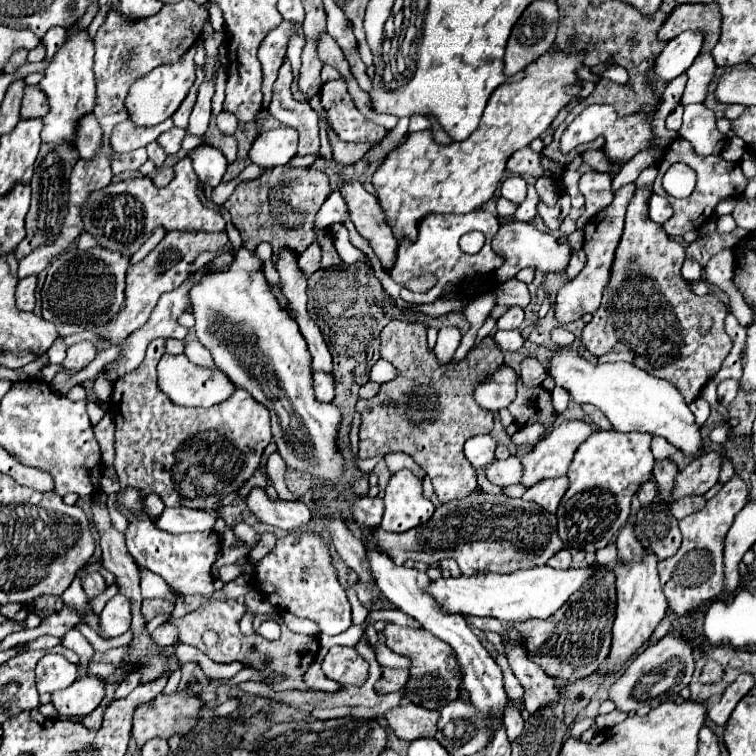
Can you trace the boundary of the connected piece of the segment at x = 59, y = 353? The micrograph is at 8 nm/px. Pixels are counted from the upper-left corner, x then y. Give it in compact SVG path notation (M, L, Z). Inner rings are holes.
M59 336L53 346L47 350L47 356L49 356L49 362L63 362L65 360L65 350L67 350L67 344L65 340Z

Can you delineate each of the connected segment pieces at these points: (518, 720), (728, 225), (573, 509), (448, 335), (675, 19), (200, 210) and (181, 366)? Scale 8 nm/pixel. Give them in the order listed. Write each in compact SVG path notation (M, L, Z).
M509 704L509 706L505 708L503 722L505 722L505 728L507 728L507 736L509 736L511 740L515 740L515 738L519 736L519 732L523 730L523 718L521 718L521 712L517 712L513 704Z
M729 214L729 216L719 216L719 218L717 218L717 232L719 232L719 234L733 232L735 228L737 228L737 224L735 224L735 220L733 220L731 214Z
M597 430L577 450L567 478L569 490L557 510L559 538L577 550L597 552L605 548L629 518L629 504L639 486L653 476L653 434Z
M445 326L439 330L439 338L435 344L435 354L441 362L451 360L451 356L455 354L455 350L461 344L461 330L455 326Z
M695 4L677 6L671 12L671 16L665 20L665 24L659 28L659 40L667 42L667 40L679 36L685 30L699 30L705 36L701 54L711 52L713 46L719 40L719 34L721 34L719 8L715 8L713 4L707 4L707 6L695 6Z
M189 156L175 162L173 174L175 174L173 180L163 188L157 188L153 184L153 180L147 176L139 176L139 178L111 182L101 190L93 190L81 208L85 232L89 232L97 240L97 246L101 246L101 248L133 256L145 244L145 240L155 232L155 228L159 228L159 226L165 228L167 232L171 232L171 230L181 230L181 232L221 232L221 230L225 230L223 216L217 214L213 208L203 206L203 202L199 200L199 186L197 186L199 178L193 170L193 162Z
M163 354L163 358L157 364L157 374L159 374L159 380L157 380L159 390L165 392L171 398L171 402L177 406L209 408L209 406L219 404L225 398L229 398L231 390L235 390L235 386L231 384L231 380L223 372L197 366L185 354L179 354L179 356Z

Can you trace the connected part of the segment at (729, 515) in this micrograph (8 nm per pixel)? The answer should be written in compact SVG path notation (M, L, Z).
M733 476L711 500L707 500L707 506L703 510L679 520L683 544L675 556L659 562L661 588L669 600L671 616L667 616L659 622L659 626L655 628L655 632L651 636L651 642L661 640L669 632L671 622L675 618L685 616L687 612L695 610L699 604L715 600L725 592L725 572L723 572L725 536L727 536L727 530L731 528L733 518L747 504L747 498L749 498L749 492L747 492L745 482L739 476Z

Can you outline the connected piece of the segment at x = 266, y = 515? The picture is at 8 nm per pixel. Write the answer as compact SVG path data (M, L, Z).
M255 486L247 494L245 502L259 522L265 522L265 524L271 524L283 530L297 530L303 524L307 524L311 518L311 512L303 502L273 500L259 486Z

